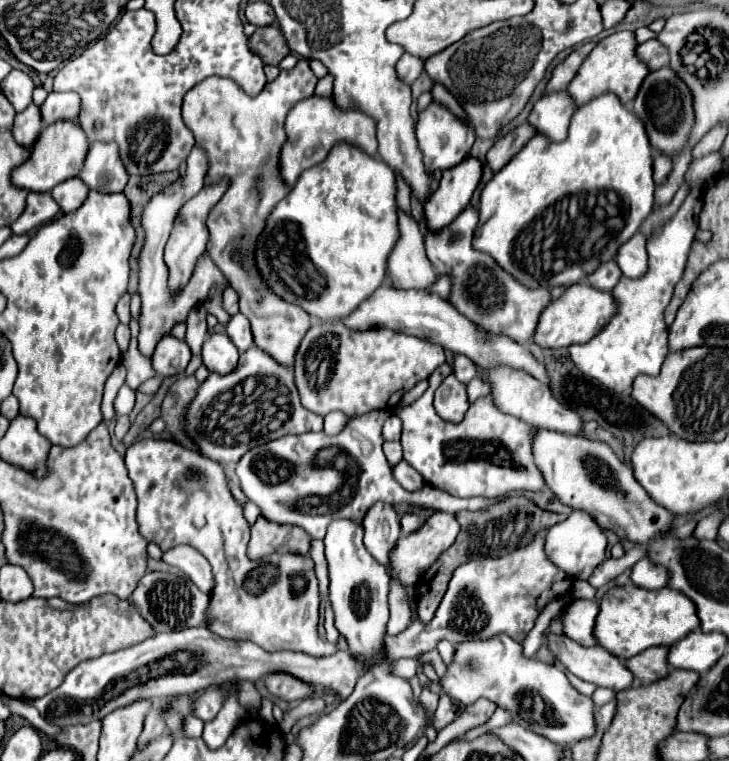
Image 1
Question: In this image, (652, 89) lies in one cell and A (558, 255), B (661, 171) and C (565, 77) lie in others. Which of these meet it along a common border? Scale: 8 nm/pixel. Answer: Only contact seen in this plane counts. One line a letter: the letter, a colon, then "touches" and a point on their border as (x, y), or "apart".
A: touches (644, 128)
B: touches (663, 153)
C: apart

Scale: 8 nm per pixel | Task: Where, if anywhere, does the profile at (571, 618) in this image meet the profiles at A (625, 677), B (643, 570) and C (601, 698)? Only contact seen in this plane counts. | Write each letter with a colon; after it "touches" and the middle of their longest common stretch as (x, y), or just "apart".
A: touches (577, 641)
B: apart
C: apart

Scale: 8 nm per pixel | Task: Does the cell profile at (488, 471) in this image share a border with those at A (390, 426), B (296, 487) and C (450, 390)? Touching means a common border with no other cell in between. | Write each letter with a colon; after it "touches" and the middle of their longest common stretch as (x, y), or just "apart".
A: touches (401, 423)
B: touches (460, 497)
C: touches (436, 410)

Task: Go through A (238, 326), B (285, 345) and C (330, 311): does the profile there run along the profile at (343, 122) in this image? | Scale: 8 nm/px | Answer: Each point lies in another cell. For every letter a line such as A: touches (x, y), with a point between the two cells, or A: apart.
A: apart
B: touches (284, 141)
C: touches (327, 155)

